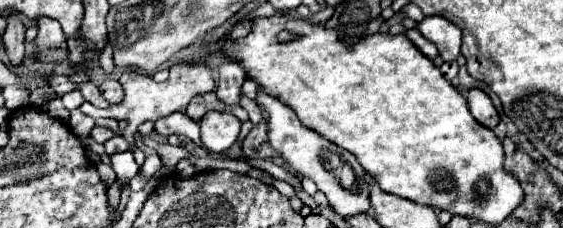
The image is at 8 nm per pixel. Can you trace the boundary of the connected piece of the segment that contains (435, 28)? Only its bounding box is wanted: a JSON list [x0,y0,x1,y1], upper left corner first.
[417,17,461,61]

